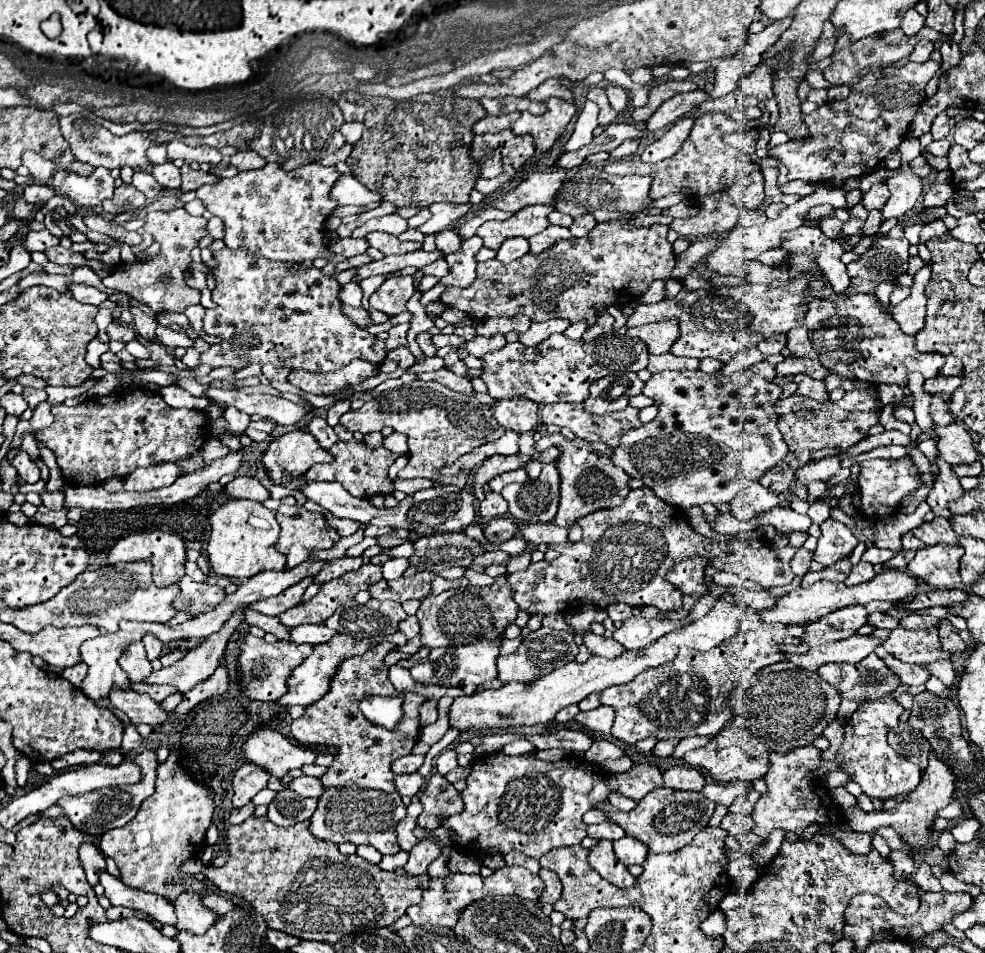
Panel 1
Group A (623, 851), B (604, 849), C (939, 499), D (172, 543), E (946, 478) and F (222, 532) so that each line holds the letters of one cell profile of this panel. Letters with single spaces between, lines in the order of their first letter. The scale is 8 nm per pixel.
A
B
C E
D
F

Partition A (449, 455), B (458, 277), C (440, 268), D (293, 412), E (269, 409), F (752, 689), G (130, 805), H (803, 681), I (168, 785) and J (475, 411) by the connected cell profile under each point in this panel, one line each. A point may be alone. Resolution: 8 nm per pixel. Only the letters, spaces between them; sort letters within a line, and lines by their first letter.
A J
B
C
D E
F H
G
I

